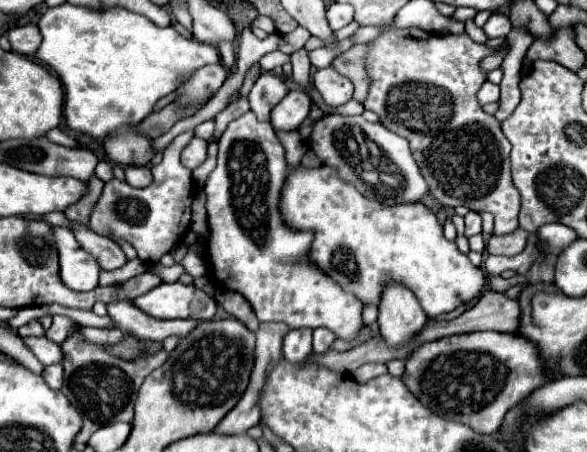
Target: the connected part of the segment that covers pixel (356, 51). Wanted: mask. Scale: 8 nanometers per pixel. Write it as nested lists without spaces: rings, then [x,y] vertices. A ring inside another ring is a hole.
[[[352,45],[346,53],[338,55],[334,61],[332,61],[332,67],[344,75],[346,79],[352,81],[354,85],[354,99],[356,101],[364,101],[366,93],[368,93],[368,85],[370,85],[370,79],[364,71],[364,57],[366,57],[366,45]]]

